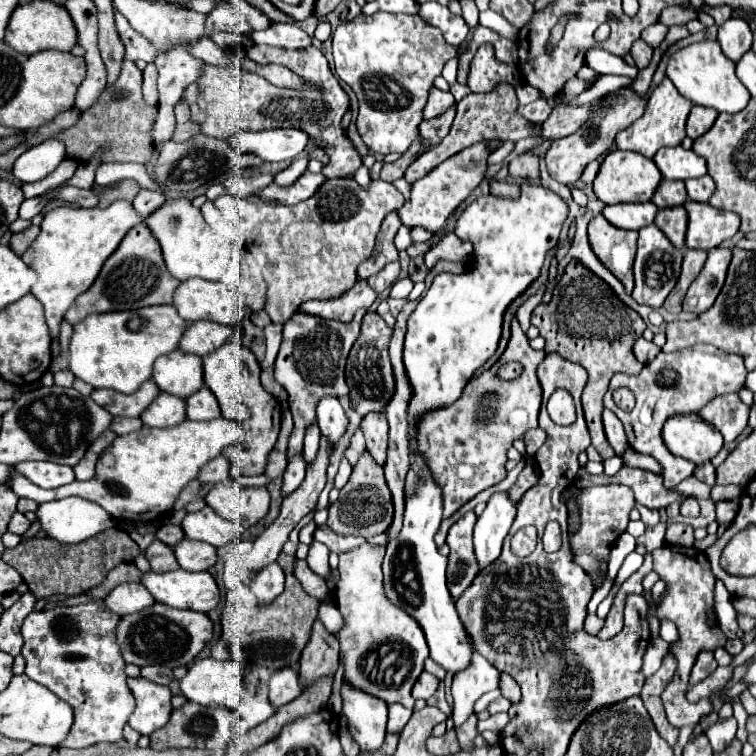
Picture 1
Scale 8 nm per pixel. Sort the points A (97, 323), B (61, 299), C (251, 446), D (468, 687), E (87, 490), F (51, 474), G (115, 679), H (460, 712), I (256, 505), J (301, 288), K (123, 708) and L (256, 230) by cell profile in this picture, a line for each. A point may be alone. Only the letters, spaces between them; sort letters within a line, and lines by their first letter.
A
B
C
D H
E
F
G K
I
J L

